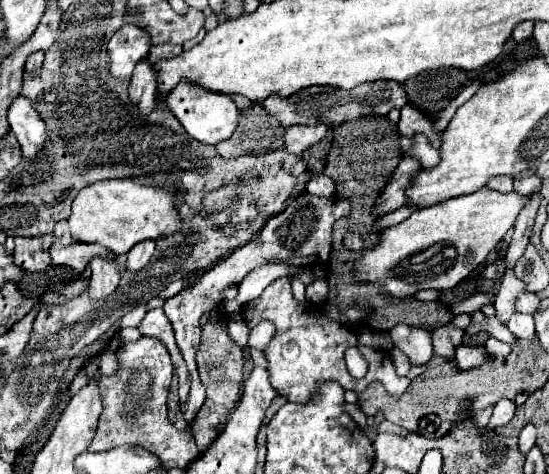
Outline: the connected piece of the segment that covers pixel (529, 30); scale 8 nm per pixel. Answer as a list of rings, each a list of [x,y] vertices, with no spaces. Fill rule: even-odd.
[[[521,22],[515,30],[513,30],[513,40],[517,40],[517,42],[525,42],[525,40],[529,40],[531,36],[533,36],[533,22]]]

